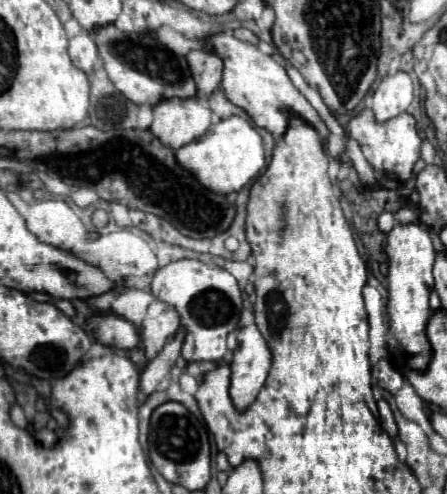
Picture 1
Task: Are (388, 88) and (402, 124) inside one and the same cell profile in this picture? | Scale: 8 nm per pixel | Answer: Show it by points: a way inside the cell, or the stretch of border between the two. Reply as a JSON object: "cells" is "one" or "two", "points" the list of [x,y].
{"cells":"two","points":[[370,106],[374,111],[377,121],[380,122],[388,121],[406,112]]}

